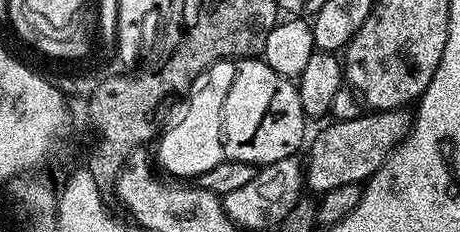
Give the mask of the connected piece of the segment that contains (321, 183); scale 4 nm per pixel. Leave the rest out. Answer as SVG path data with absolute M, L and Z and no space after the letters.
M402 108L362 112L355 120L330 121L330 126L314 140L313 147L309 150L309 159L304 159L306 187L310 191L313 189L314 195L320 196L343 184L368 182L400 146L401 141L408 138L413 120L414 115L408 109Z

